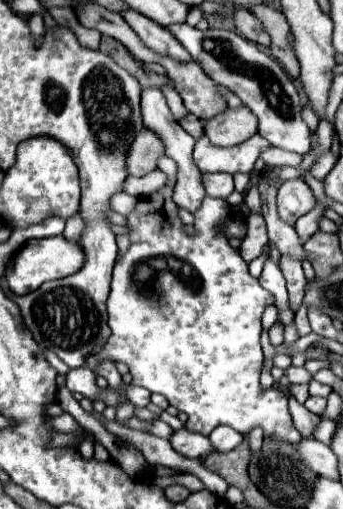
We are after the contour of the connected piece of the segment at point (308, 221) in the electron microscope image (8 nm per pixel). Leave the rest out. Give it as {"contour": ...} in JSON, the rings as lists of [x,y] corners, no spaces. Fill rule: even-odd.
{"contour":[[[317,202],[317,206],[311,212],[307,212],[305,216],[301,216],[297,220],[297,226],[295,226],[297,234],[301,234],[301,238],[309,238],[313,232],[317,232],[319,230],[319,220],[323,218],[325,210],[327,210],[327,206]]]}

